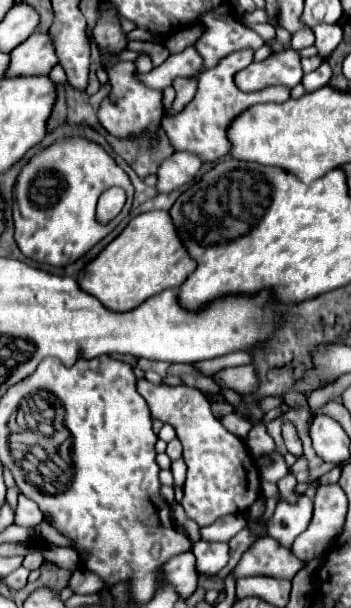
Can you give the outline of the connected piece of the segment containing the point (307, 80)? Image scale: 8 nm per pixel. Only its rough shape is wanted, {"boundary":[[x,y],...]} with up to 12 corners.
{"boundary":[[326,61],[316,71],[304,75],[306,91],[316,91],[332,77]]}

